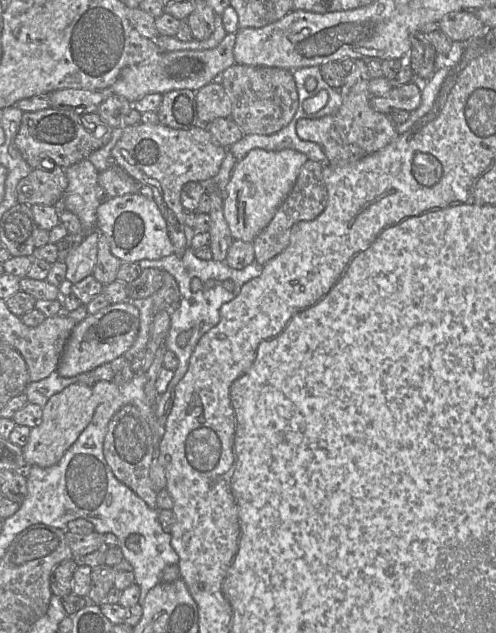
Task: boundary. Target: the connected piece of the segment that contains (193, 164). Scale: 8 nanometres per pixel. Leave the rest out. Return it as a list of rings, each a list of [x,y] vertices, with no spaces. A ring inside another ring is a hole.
[[[139,123],[123,127],[121,137],[111,150],[115,164],[142,186],[151,188],[153,199],[166,221],[174,253],[178,255],[182,255],[188,248],[180,197],[182,188],[190,181],[211,181],[220,170],[226,150],[205,127],[174,129],[160,123]]]

